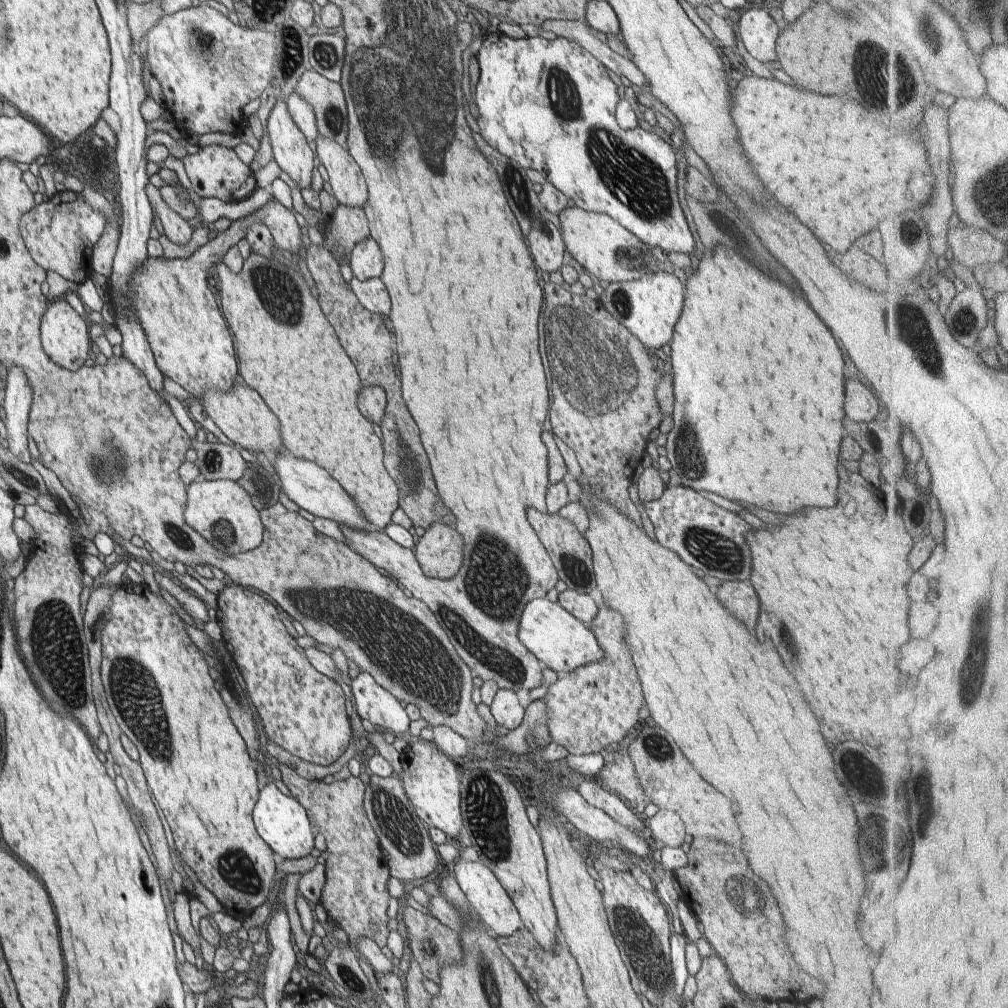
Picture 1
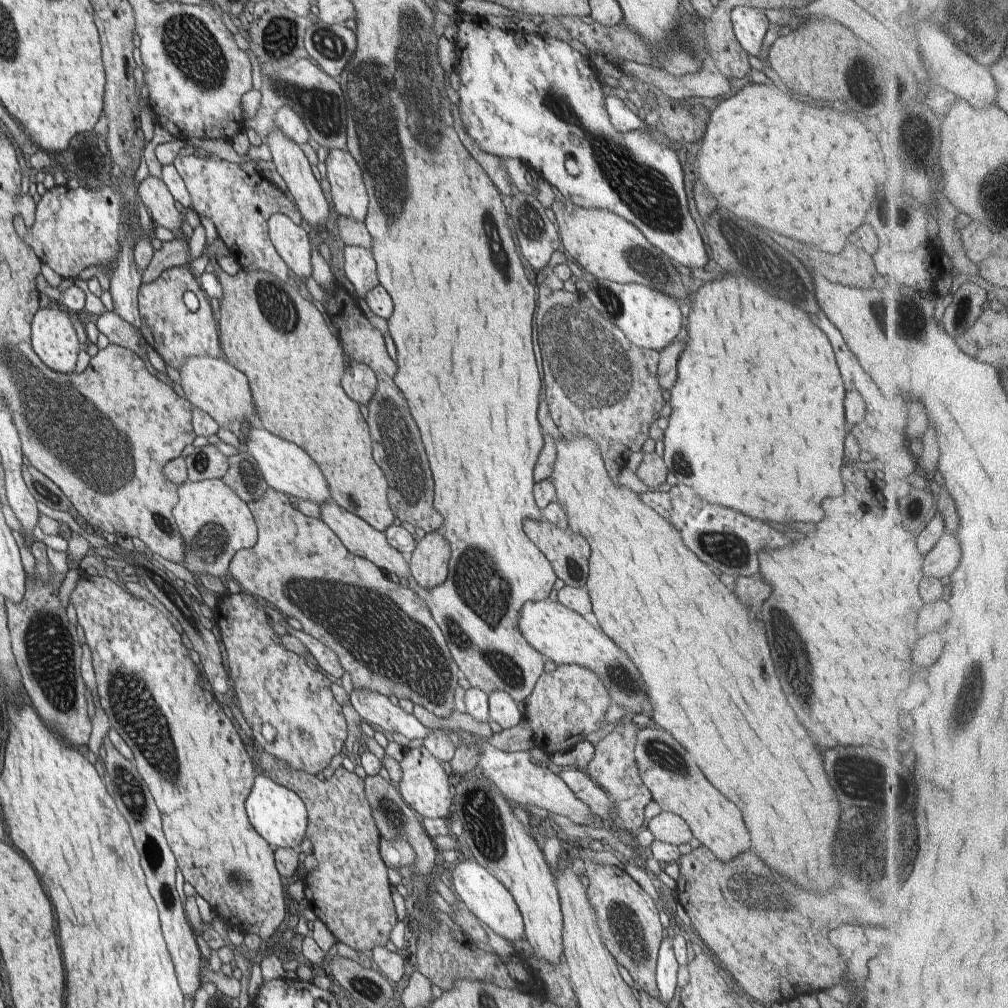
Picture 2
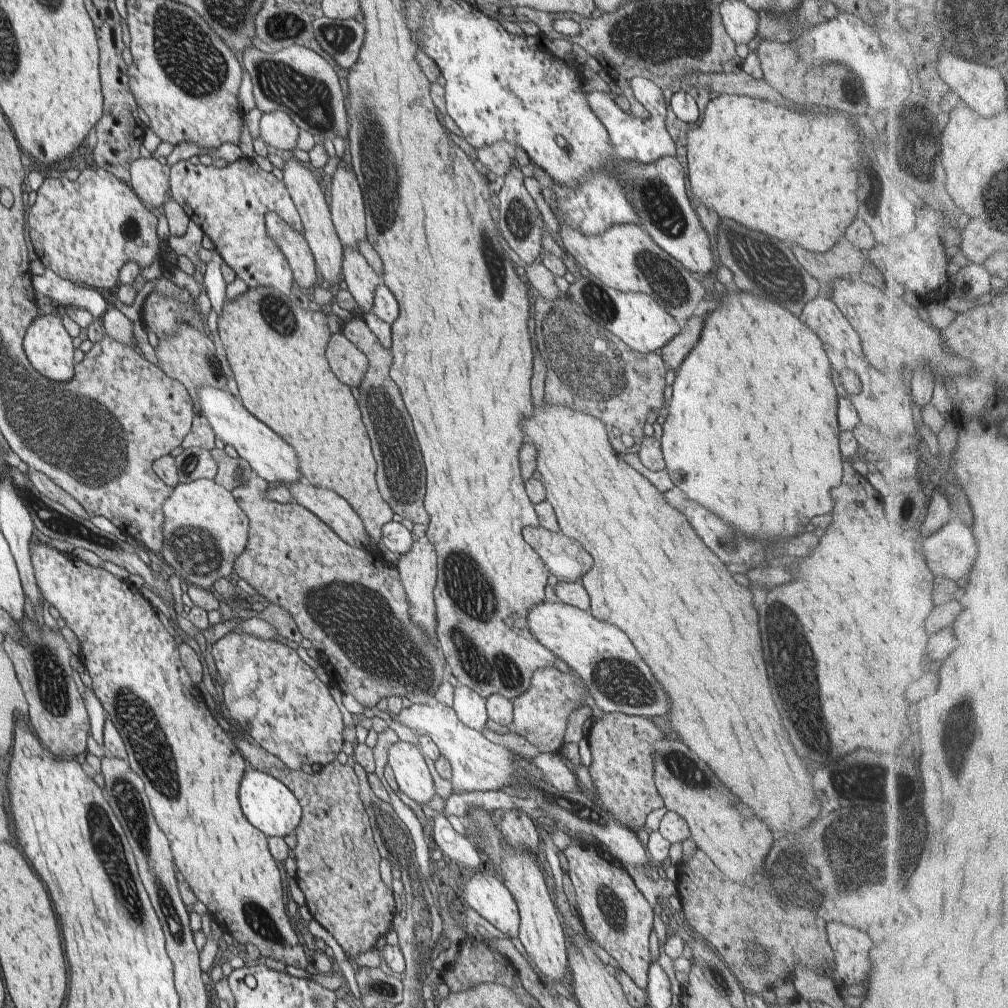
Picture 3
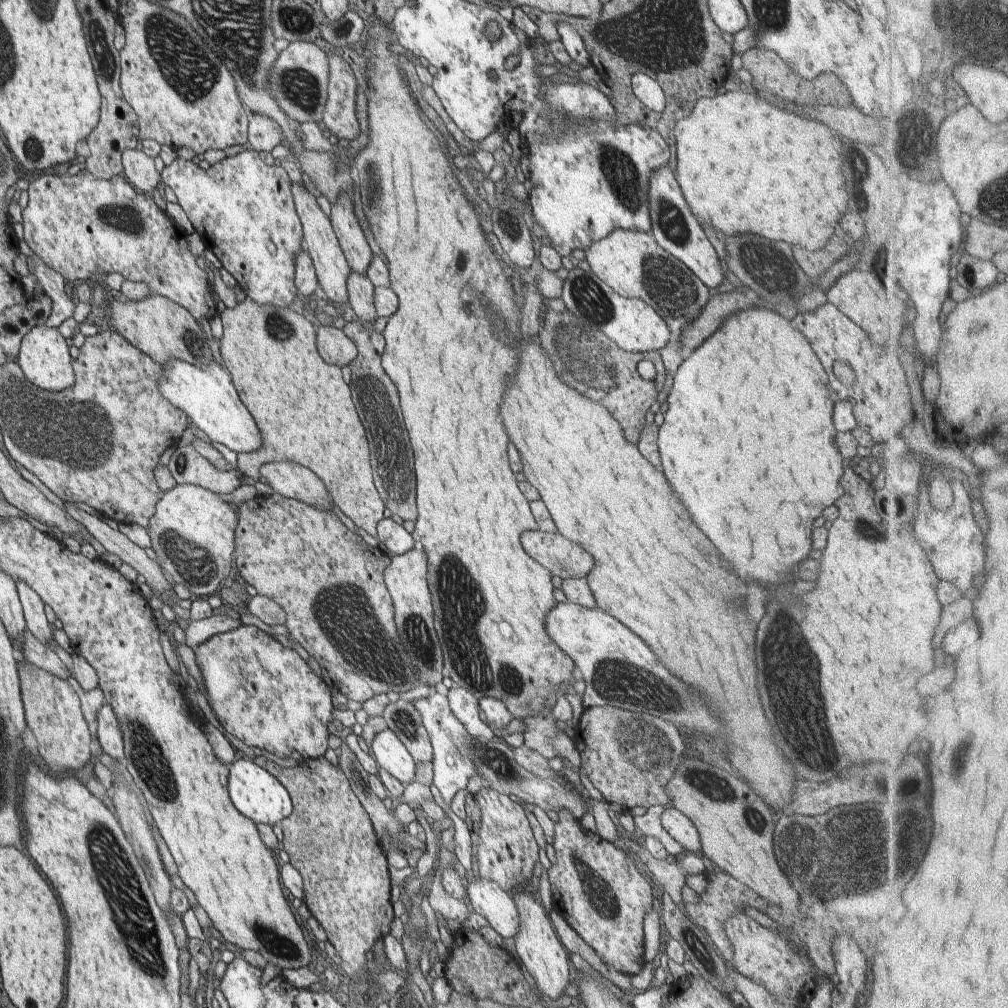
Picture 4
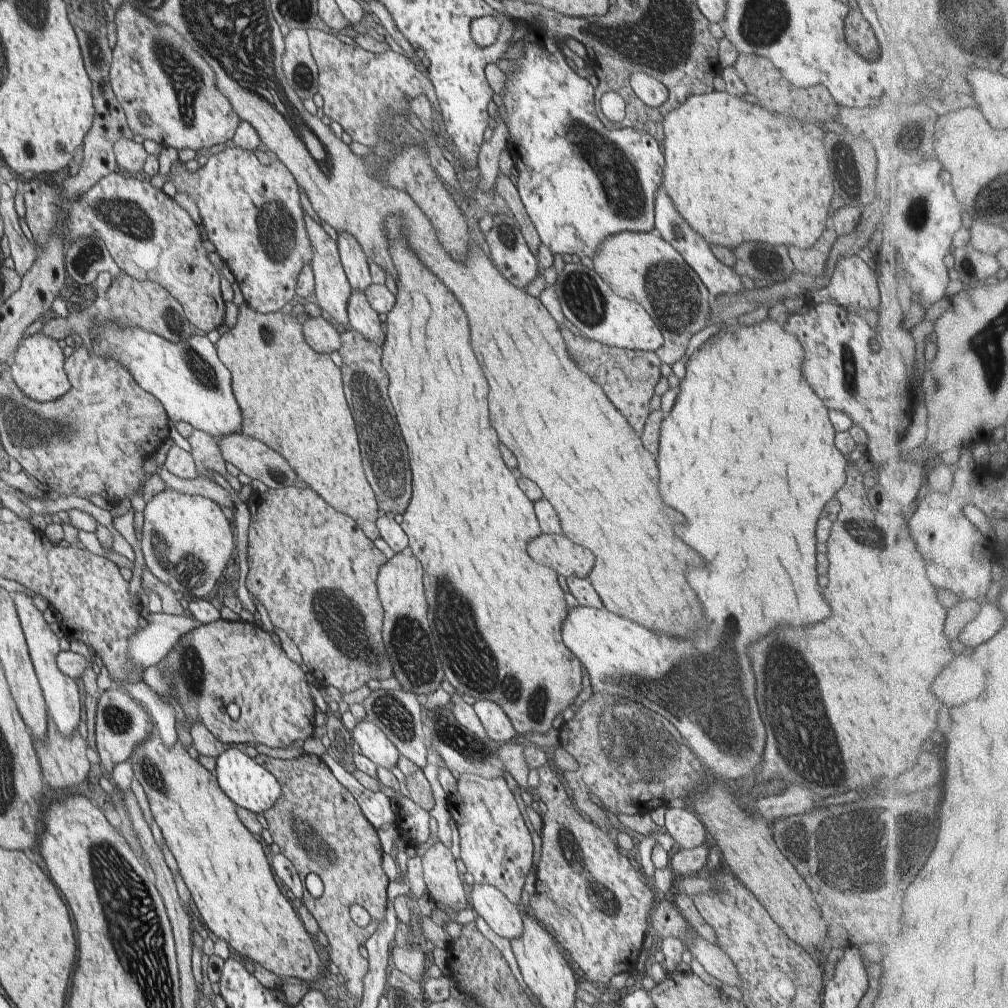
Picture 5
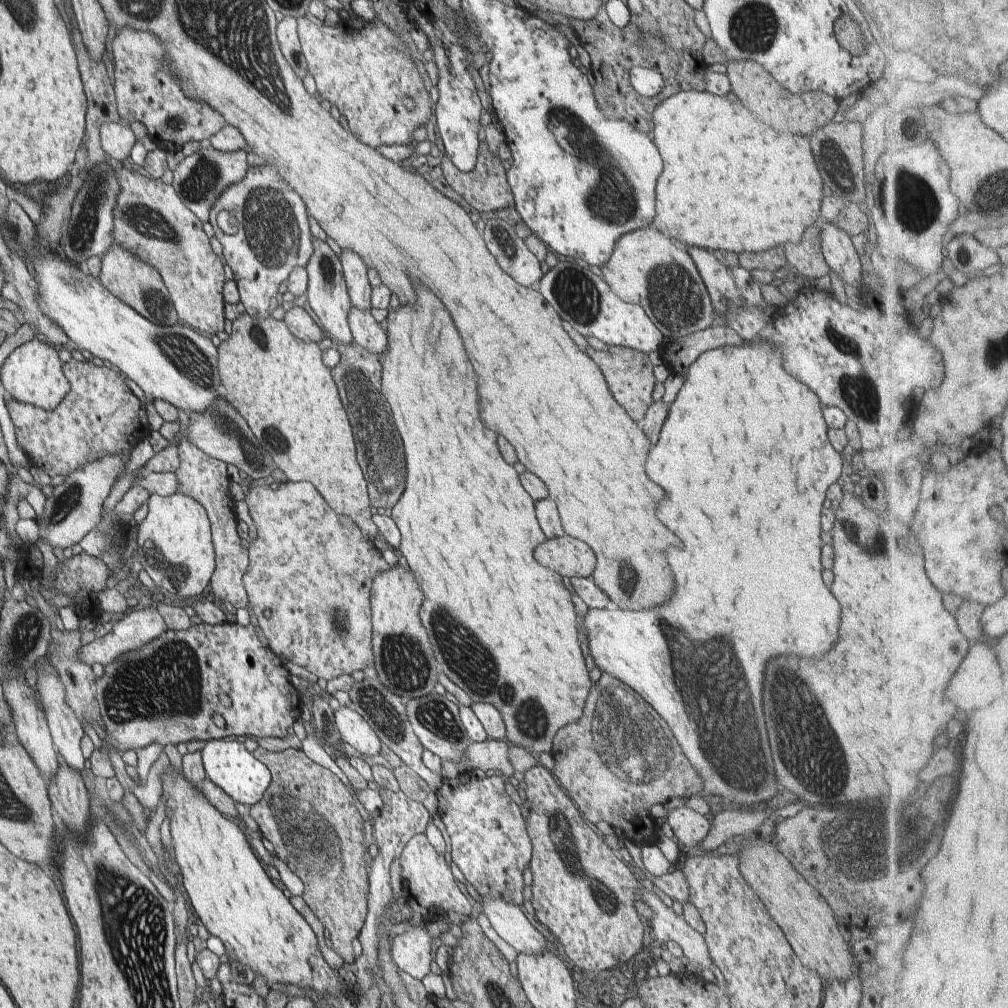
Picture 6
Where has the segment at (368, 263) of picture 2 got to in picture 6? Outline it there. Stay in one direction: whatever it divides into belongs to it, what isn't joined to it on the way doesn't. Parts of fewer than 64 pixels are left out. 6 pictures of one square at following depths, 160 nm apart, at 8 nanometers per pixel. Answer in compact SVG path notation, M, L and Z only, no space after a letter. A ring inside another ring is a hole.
M354 306L349 310L349 327L354 342L366 350L380 356L387 348L387 334L384 328L377 322L370 309L362 310Z

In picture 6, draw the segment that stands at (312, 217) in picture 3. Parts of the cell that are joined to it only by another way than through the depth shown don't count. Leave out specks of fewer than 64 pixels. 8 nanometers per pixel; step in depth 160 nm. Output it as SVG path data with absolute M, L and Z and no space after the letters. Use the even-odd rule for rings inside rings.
M313 237L313 247L312 256L305 266L309 276L309 283L307 284L308 304L318 316L318 324L326 336L332 339L336 346L347 345L354 342L348 322L349 310L353 304L349 297L340 259L326 241Z

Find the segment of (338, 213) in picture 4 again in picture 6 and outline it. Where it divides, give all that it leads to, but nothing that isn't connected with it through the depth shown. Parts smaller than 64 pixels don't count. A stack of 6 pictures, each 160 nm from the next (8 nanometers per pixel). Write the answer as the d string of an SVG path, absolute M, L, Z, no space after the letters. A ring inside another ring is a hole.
M344 249L339 257L351 303L356 308L368 310L371 306L371 290L366 263L353 250Z

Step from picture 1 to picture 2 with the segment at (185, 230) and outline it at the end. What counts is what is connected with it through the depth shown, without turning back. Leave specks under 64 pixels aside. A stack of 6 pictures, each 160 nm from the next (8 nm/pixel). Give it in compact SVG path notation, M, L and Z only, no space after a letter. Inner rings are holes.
M148 176L140 182L138 194L151 216L153 226L161 226L178 235L184 214L176 210L176 202L162 178Z

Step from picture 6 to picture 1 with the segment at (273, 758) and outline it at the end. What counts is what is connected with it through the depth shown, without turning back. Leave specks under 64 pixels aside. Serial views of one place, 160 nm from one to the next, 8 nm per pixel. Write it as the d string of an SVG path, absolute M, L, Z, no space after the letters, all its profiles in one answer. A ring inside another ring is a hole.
M280 764L278 768L286 788L306 809L314 832L324 836L330 852L326 862L326 883L320 899L323 910L346 932L352 947L356 947L357 937L371 938L380 948L386 946L390 900L386 882L391 874L364 808L364 783L359 777L352 775L346 780L326 784L316 779L304 779L287 765Z

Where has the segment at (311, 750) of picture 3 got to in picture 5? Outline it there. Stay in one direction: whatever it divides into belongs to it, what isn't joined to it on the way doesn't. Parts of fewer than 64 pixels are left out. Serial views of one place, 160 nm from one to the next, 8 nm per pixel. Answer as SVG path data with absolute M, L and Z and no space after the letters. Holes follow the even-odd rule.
M220 618L200 625L178 641L165 660L158 664L158 668L164 672L170 684L171 695L179 704L181 702L186 718L194 723L203 722L219 744L266 744L270 748L284 750L294 742L305 741L314 734L316 705L308 687L306 672L255 622L227 621ZM232 702L239 706L241 715L238 720L233 720L226 713L226 706Z

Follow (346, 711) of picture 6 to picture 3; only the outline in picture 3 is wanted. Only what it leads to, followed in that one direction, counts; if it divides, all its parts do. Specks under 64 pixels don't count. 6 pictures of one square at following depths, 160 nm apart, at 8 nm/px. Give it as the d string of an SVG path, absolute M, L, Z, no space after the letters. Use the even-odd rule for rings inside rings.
M399 741L388 750L391 766L399 790L421 807L428 804L436 794L434 781L420 750L405 741Z

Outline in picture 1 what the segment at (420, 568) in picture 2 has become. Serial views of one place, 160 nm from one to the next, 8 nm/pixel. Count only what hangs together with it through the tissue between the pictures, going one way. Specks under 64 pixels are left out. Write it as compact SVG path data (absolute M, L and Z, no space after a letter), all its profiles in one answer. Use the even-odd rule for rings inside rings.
M432 523L419 538L415 556L427 577L451 579L461 569L464 543L455 525Z

